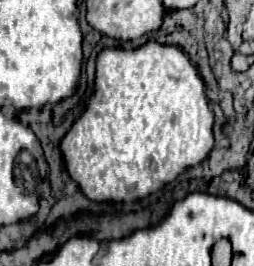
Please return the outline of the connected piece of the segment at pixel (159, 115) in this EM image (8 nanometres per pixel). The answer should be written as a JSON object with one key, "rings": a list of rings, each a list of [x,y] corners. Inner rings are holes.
{"rings":[[[148,41],[136,49],[106,47],[96,59],[94,93],[86,109],[60,139],[66,169],[84,195],[94,201],[136,201],[174,181],[188,167],[204,161],[214,145],[214,113],[208,105],[204,81],[188,55],[176,45]]]}

